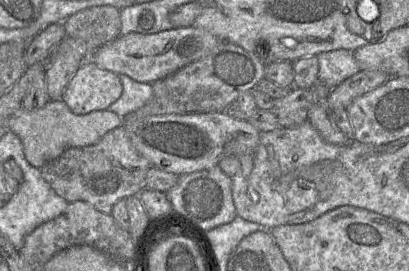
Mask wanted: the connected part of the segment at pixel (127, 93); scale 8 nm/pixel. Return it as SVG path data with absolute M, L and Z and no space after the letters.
M125 74L118 75L123 86L122 94L108 107L108 110L124 117L150 100L153 96L153 88L152 83L138 82Z

